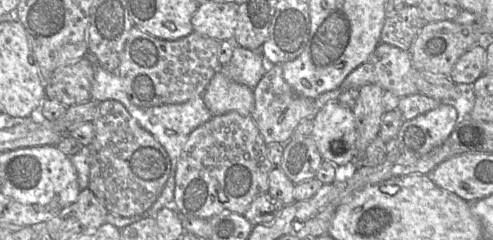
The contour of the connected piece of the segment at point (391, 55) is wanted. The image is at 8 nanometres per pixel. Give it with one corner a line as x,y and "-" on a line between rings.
380,42
369,58
354,69
342,82
341,86
319,95
316,99
316,107
321,109
328,102
337,101
339,95
350,88
361,88
368,84
375,84
384,91
390,91
399,98
418,93
416,84
411,78
412,60
408,51
403,51
395,46

